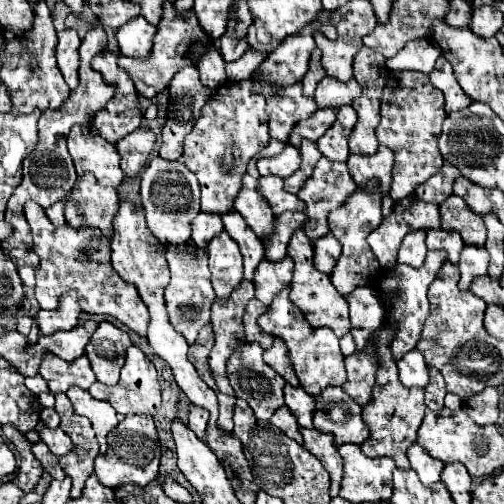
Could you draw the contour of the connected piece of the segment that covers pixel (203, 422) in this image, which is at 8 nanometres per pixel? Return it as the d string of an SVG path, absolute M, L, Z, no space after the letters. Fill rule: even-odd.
M191 405L189 407L189 417L187 417L187 425L189 429L195 431L195 435L199 439L205 439L205 429L207 429L207 419L209 419L209 413L197 405Z

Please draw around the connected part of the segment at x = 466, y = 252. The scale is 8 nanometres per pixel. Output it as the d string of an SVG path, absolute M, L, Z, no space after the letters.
M465 245L461 251L461 259L459 259L459 271L461 271L459 285L461 285L461 289L469 289L473 277L485 275L487 263L489 263L489 253L485 251L485 247Z

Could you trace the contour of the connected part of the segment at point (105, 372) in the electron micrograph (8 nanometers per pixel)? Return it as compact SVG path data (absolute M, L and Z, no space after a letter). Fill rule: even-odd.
M101 321L89 343L85 345L85 355L97 381L105 385L115 385L119 381L119 371L125 363L125 349L129 347L129 335L109 321Z

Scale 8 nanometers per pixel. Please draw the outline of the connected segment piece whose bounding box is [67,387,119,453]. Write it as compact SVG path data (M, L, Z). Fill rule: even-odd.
M77 387L69 389L67 397L71 399L71 403L75 407L75 413L87 417L93 423L93 429L95 429L96 438L99 443L99 451L100 453L105 453L107 451L107 435L119 423L117 413L111 407L111 403L97 401L97 399L93 399L89 395L89 391L83 391L83 389L77 389Z

